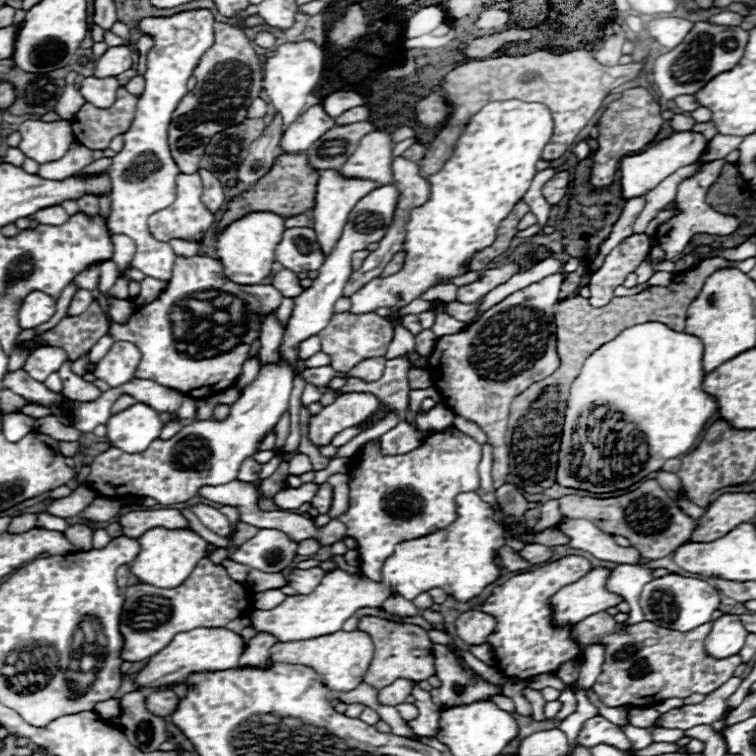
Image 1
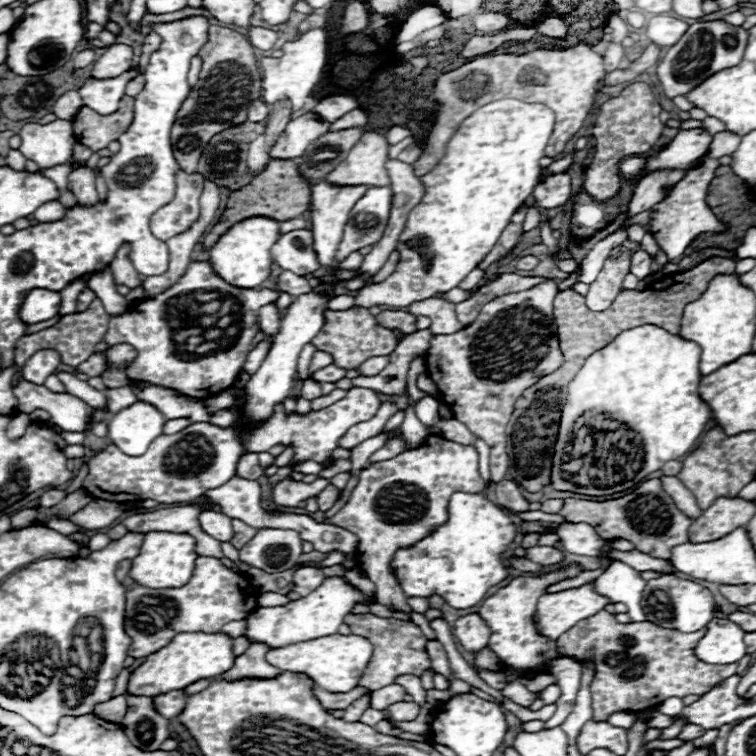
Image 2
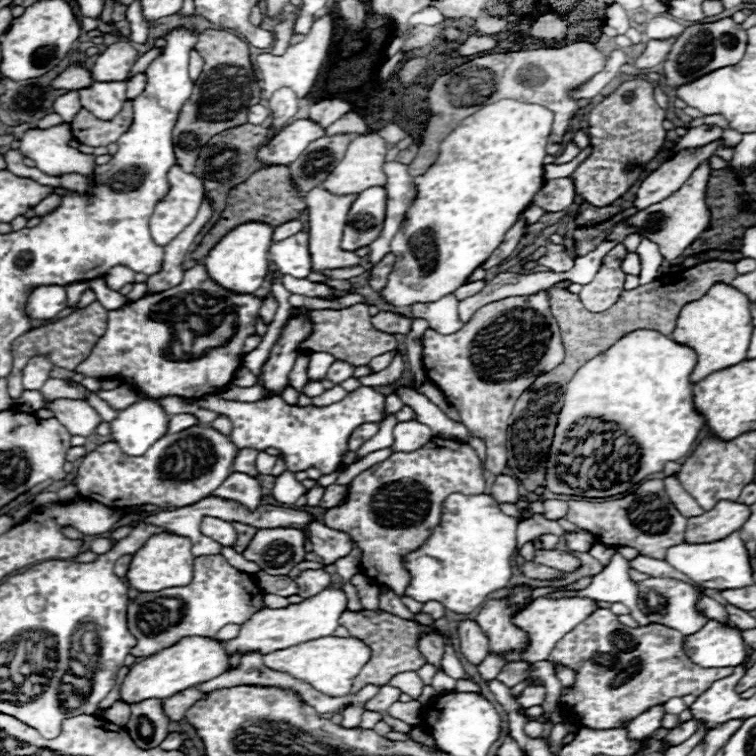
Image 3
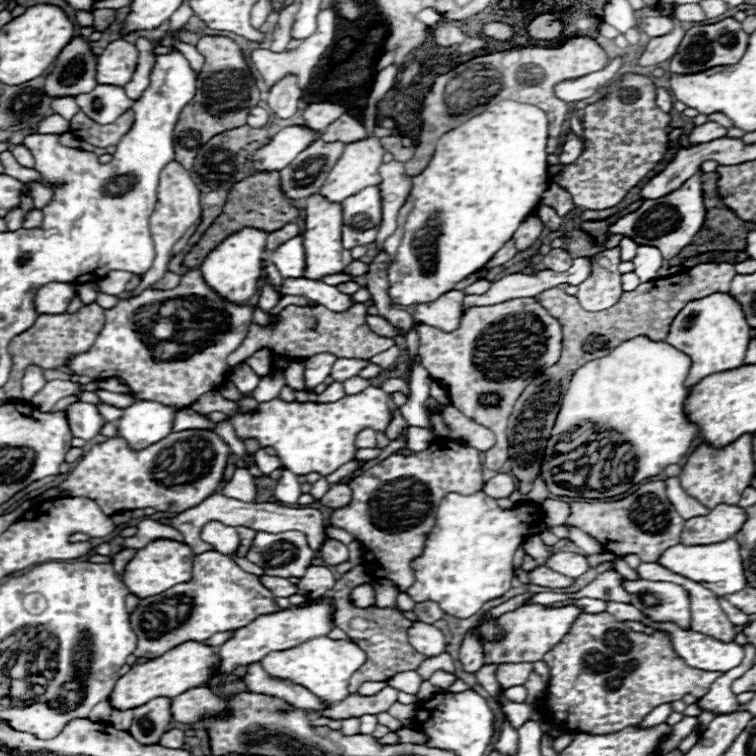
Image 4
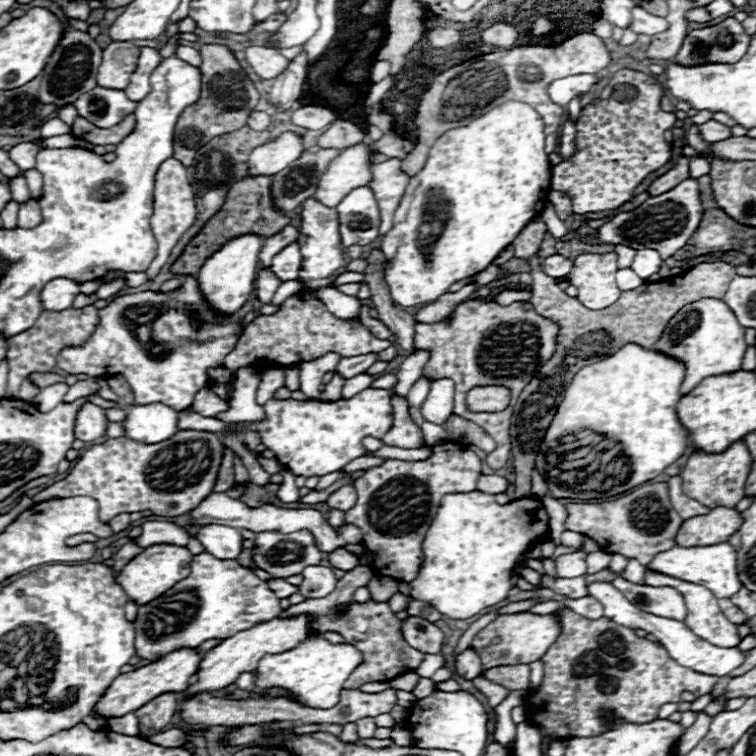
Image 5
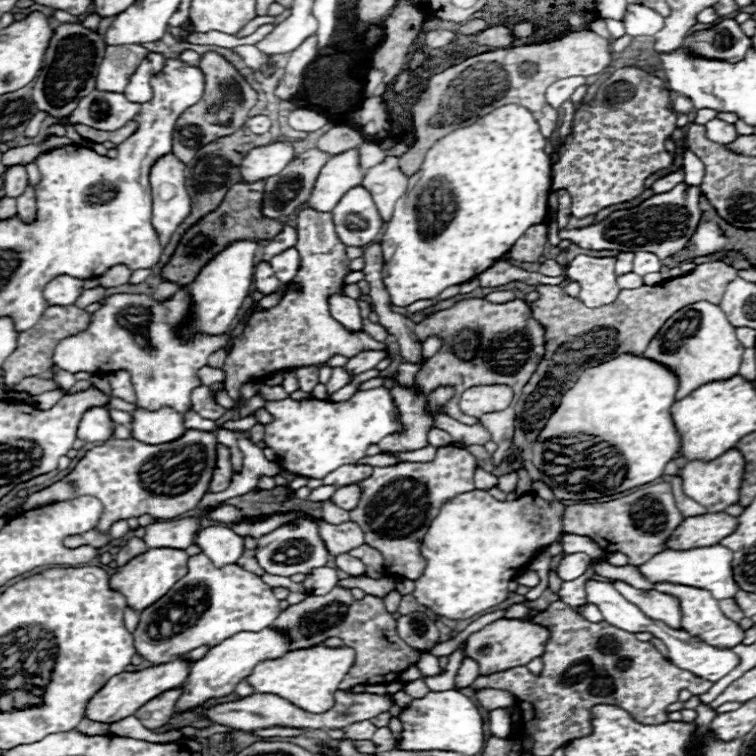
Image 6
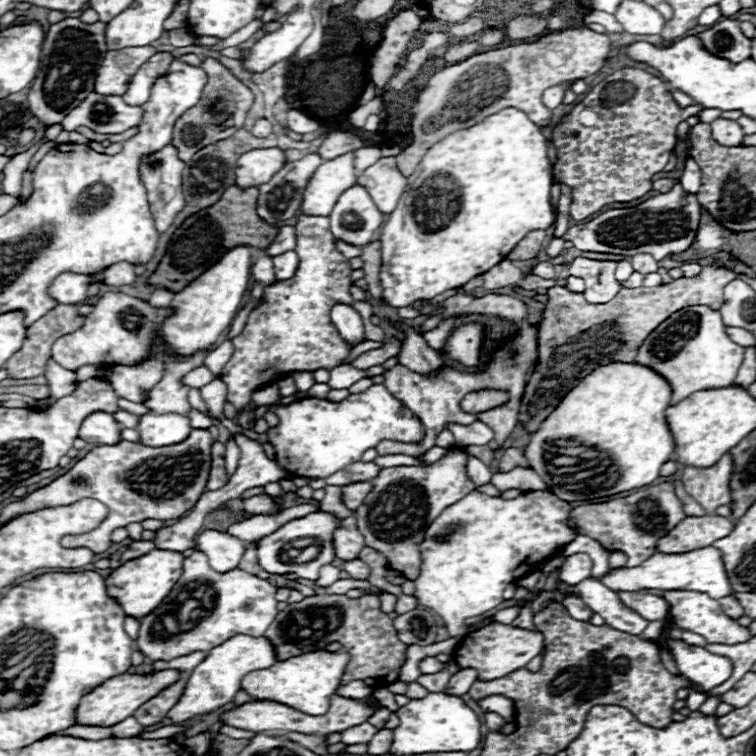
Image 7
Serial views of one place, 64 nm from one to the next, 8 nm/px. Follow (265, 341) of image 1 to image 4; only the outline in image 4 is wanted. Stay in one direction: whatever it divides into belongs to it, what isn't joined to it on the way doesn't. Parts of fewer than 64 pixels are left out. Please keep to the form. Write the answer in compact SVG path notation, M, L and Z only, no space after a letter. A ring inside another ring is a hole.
M264 282L264 286L260 288L260 300L258 300L258 306L264 310L264 312L268 312L272 306L276 306L278 304L278 292L272 288L272 284L270 282Z

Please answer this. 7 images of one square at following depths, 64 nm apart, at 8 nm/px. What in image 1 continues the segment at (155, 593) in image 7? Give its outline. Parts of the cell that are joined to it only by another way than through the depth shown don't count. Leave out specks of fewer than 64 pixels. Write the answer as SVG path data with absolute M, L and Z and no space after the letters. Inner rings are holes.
M164 528L148 530L146 534L142 534L138 538L138 542L140 542L140 554L130 564L130 572L142 584L150 584L150 586L158 586L158 588L176 588L176 586L184 584L184 580L194 570L196 562L200 558L204 558L204 550L208 546L192 530L164 530Z

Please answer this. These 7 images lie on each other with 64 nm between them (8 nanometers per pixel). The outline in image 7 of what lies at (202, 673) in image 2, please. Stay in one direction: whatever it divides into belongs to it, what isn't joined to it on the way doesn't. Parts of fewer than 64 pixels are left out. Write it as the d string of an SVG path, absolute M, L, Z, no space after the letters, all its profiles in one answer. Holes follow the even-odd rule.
M162 670L156 674L148 674L148 676L138 676L138 674L120 674L116 678L110 678L108 682L100 684L96 690L92 690L90 694L86 694L76 712L74 724L82 724L82 726L114 726L118 722L122 722L124 718L132 716L146 700L150 700L152 696L156 696L162 688L170 686L172 682L178 680L178 672L174 670Z

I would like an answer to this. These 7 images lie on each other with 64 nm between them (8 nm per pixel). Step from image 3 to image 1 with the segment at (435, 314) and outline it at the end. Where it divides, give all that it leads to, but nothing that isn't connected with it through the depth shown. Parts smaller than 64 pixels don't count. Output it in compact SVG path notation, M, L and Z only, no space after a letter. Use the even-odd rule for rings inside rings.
M412 300L408 306L404 306L402 310L398 310L398 314L420 314L426 312L433 307L433 302L428 300ZM440 302L440 304L435 307L435 312L436 319L431 330L438 338L448 334L456 334L464 329L465 324L463 322L446 314L446 304Z

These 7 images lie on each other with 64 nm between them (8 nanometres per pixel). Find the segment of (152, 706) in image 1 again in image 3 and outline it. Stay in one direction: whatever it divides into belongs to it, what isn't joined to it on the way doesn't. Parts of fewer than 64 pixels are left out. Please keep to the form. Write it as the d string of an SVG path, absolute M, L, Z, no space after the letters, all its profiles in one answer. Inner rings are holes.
M188 688L188 690L184 690L184 692L168 698L168 700L162 700L162 702L164 702L164 712L166 712L166 716L168 716L170 720L178 720L178 722L180 722L180 720L186 718L186 712L188 712L198 700L202 700L204 696L206 696L206 692L202 692L202 690L198 690L198 688Z

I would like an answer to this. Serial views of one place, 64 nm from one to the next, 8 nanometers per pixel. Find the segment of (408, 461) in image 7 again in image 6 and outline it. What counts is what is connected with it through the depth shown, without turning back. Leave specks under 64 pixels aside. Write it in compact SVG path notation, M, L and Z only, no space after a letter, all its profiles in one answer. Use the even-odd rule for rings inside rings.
M376 454L376 456L362 458L360 462L362 462L362 464L372 464L372 466L392 466L392 464L398 464L398 462L402 462L402 460L396 458L396 456L392 456L392 454Z

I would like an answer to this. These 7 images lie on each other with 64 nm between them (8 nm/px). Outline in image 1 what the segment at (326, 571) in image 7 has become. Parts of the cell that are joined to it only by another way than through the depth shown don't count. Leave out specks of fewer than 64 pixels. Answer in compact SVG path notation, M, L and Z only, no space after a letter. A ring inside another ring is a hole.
M294 568L288 574L288 582L298 594L310 594L312 590L316 590L316 586L322 582L324 576L326 572L322 568L308 568L308 570Z

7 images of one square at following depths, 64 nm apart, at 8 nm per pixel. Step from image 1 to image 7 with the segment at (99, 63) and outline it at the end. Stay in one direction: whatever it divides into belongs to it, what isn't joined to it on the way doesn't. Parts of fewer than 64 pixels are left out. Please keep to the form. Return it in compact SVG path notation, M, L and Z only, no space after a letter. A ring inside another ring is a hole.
M144 46L140 50L112 50L104 58L100 74L96 74L94 92L102 96L122 96L136 70L156 52L154 46Z

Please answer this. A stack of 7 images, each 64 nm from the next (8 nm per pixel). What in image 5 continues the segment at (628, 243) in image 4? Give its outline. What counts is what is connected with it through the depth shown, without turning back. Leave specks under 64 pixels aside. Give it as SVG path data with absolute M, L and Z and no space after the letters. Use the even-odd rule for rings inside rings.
M616 246L616 254L618 254L618 270L630 268L636 250L632 250L630 246Z

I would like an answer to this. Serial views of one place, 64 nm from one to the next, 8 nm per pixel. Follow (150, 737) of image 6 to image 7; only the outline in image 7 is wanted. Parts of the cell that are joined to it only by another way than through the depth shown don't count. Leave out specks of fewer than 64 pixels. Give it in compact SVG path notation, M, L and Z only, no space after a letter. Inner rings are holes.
M130 716L124 722L118 722L116 726L112 726L112 732L116 738L132 738L142 732L142 724L134 716Z

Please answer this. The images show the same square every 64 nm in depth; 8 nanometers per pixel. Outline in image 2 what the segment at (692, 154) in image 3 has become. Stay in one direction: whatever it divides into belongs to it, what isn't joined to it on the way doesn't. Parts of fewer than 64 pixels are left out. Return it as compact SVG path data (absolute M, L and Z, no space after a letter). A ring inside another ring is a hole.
M692 166L680 168L680 170L660 170L648 174L636 188L630 206L628 206L628 216L634 216L638 212L650 210L654 204L662 202L666 196L666 190L672 190L690 170Z

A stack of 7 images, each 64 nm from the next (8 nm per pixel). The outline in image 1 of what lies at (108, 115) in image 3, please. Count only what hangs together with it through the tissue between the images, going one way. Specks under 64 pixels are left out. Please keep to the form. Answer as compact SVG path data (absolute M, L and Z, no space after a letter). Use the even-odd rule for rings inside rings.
M84 78L80 84L82 98L96 106L96 108L110 108L116 102L116 92L120 88L120 82L116 78Z

